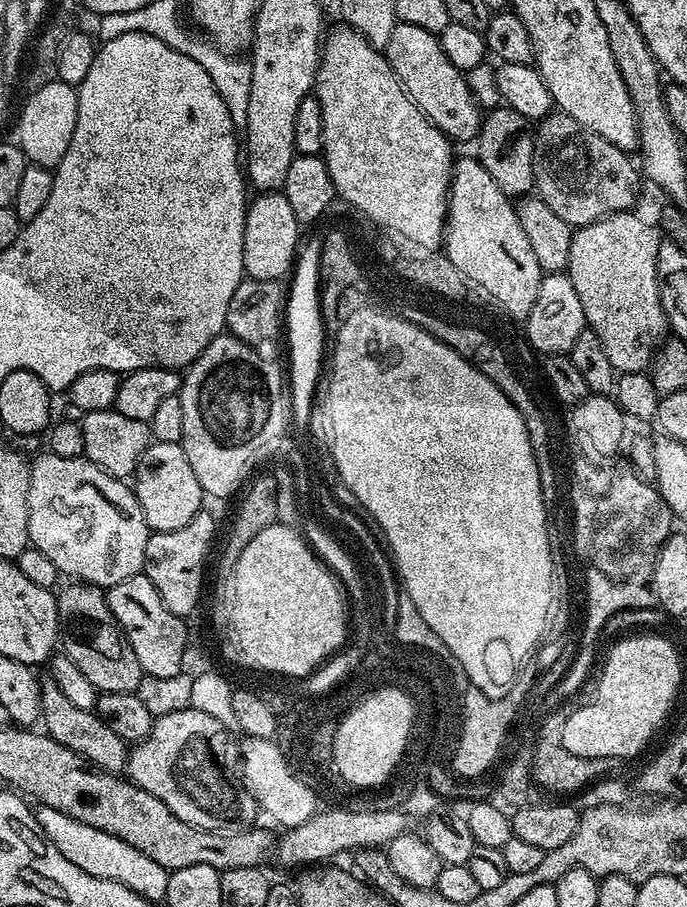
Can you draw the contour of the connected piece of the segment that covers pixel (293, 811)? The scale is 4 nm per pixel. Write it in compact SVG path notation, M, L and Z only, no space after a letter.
M247 737L239 745L240 758L242 761L242 775L244 787L249 794L256 799L256 807L261 813L264 812L272 820L281 824L281 829L297 828L302 822L306 822L318 811L317 793L307 785L304 779L296 776L293 765L286 762L280 745L275 739L263 740L262 738Z

